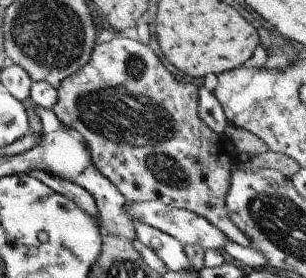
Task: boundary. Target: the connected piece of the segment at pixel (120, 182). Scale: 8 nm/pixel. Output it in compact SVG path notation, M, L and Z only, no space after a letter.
M122 34L108 42L96 44L92 48L88 61L80 69L77 69L76 72L71 73L59 83L57 100L51 107L52 113L60 120L60 123L82 135L85 146L90 151L92 165L124 196L126 202L138 203L158 200L163 204L194 212L196 215L202 216L206 221L209 221L216 229L222 231L228 237L228 240L232 240L242 247L251 247L248 238L228 219L225 210L225 197L235 160L232 160L224 153L219 133L210 131L200 121L196 109L198 109L197 87L186 81L176 81L172 73L162 65L160 59L158 59L148 45L138 42L137 39L127 38Z

